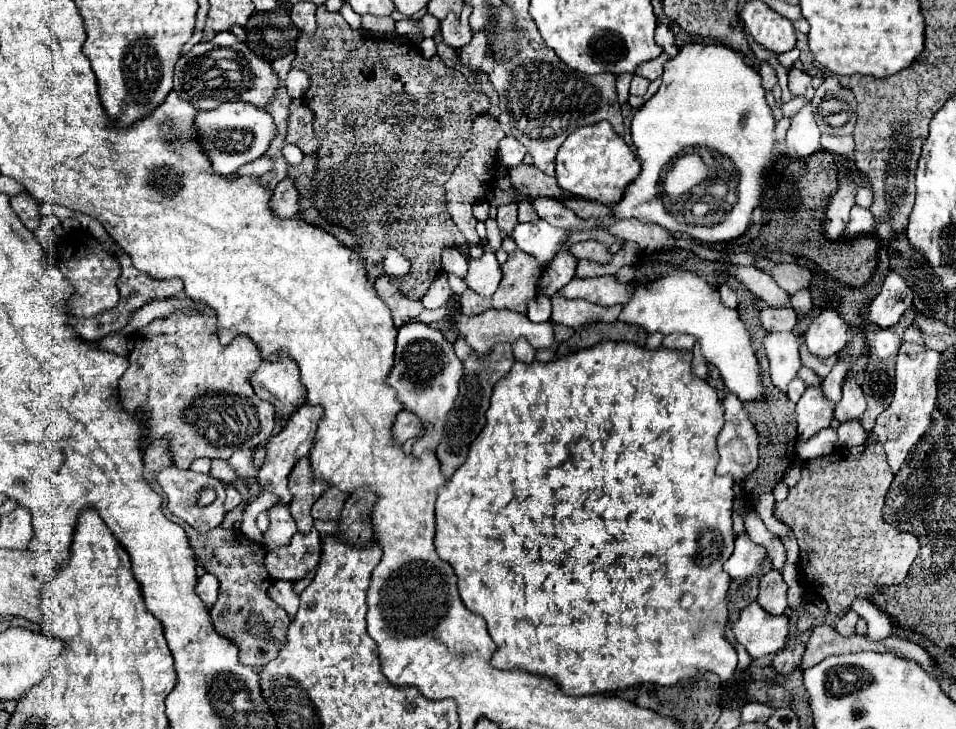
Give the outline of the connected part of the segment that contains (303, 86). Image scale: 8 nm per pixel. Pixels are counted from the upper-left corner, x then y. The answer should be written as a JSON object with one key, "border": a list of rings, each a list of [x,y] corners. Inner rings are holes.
{"border":[[[291,68],[289,74],[287,74],[287,80],[285,80],[285,88],[287,92],[291,94],[291,98],[301,98],[307,88],[309,88],[309,76],[297,68]]]}

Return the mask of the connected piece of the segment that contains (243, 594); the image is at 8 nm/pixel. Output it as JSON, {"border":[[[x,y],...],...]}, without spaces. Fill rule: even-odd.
{"border":[[[163,496],[163,512],[169,520],[181,524],[191,540],[191,546],[201,560],[203,568],[219,578],[219,598],[215,606],[211,608],[211,618],[215,624],[215,630],[219,634],[227,636],[231,642],[235,642],[241,650],[241,662],[251,664],[251,666],[265,666],[275,658],[277,650],[283,648],[285,642],[285,632],[289,626],[289,614],[285,614],[267,594],[267,588],[271,586],[271,576],[265,570],[265,554],[267,550],[251,542],[243,532],[239,530],[225,530],[225,528],[215,528],[205,534],[193,530],[187,526],[181,518],[173,516],[167,510],[167,500]]]}

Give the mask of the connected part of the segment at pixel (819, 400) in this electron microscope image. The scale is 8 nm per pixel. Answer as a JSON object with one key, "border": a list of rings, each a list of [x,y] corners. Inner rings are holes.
{"border":[[[807,388],[797,402],[797,432],[799,440],[815,436],[819,430],[829,428],[833,420],[833,408],[823,398],[821,388]]]}

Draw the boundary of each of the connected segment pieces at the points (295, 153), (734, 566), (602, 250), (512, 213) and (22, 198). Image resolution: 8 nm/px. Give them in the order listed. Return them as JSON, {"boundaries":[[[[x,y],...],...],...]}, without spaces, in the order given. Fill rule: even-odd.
{"boundaries":[[[[287,144],[287,146],[283,148],[283,156],[285,156],[285,160],[287,160],[289,164],[299,164],[299,162],[303,160],[301,148],[299,148],[299,146],[293,146],[293,144]]],[[[743,532],[735,540],[735,550],[731,558],[723,564],[725,572],[729,572],[731,578],[757,578],[763,576],[761,564],[767,560],[767,550],[763,546],[751,542],[749,534]]],[[[579,242],[579,244],[573,244],[569,250],[579,260],[581,258],[593,260],[593,262],[609,262],[611,260],[611,254],[607,252],[607,246],[603,246],[599,242]]],[[[505,204],[497,210],[497,222],[499,228],[507,234],[511,234],[511,230],[517,226],[517,204]]],[[[27,194],[13,196],[11,206],[13,206],[13,210],[17,212],[17,216],[21,218],[21,222],[27,230],[31,230],[31,232],[39,230],[39,220],[41,220],[39,204],[31,196],[27,196]]]]}

